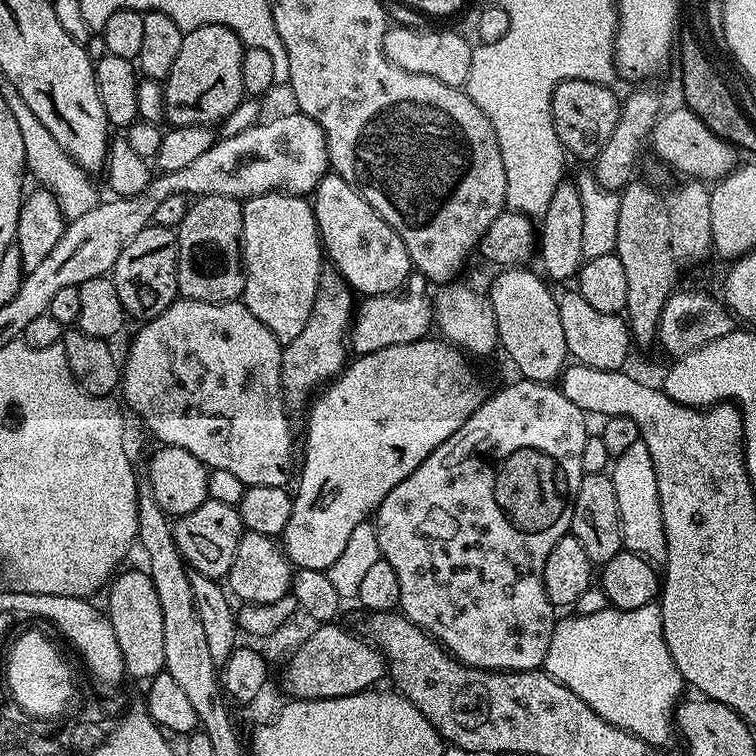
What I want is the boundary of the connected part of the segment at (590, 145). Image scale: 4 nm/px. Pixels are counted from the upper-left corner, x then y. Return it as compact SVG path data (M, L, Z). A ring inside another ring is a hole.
M562 80L556 85L552 95L552 121L558 134L558 141L569 157L595 161L596 156L606 146L606 138L614 134L618 122L621 101L616 100L613 89L606 84L595 84L589 80Z

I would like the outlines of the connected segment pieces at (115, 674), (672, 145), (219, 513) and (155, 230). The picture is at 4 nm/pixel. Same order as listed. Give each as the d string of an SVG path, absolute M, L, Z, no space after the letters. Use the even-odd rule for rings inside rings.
M13 593L14 604L28 616L41 616L52 624L84 655L84 664L100 680L116 680L125 675L122 650L114 636L114 627L107 615L92 605L91 599L82 596L59 596L58 594Z
M678 106L665 111L652 127L650 146L652 152L664 164L677 168L688 178L701 182L715 182L728 176L738 166L737 149L728 144L718 134L706 127L698 114L692 113L688 107Z
M213 500L202 502L198 510L179 517L171 527L173 540L187 567L213 578L227 577L240 537L246 531L237 505Z
M157 224L146 226L124 245L118 262L112 267L110 279L122 298L122 306L129 317L136 322L152 320L166 310L178 298L176 287L176 232Z

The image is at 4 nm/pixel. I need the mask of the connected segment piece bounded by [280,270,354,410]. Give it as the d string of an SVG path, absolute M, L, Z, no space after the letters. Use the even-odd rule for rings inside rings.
M328 270L321 275L318 294L314 298L314 310L310 310L310 322L306 322L298 338L283 345L280 385L284 388L284 402L289 409L295 410L300 407L303 409L309 399L308 391L315 384L327 385L344 371L345 340L354 315L352 299L354 293L339 272ZM304 399L306 399L305 404Z

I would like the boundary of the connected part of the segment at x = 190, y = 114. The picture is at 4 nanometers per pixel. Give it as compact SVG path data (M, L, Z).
M207 24L187 29L182 38L182 46L178 50L178 58L174 58L174 66L170 66L170 74L162 82L164 85L164 120L173 128L181 128L195 124L216 126L227 119L246 96L242 86L244 50L244 43L238 38L238 34L221 24Z

